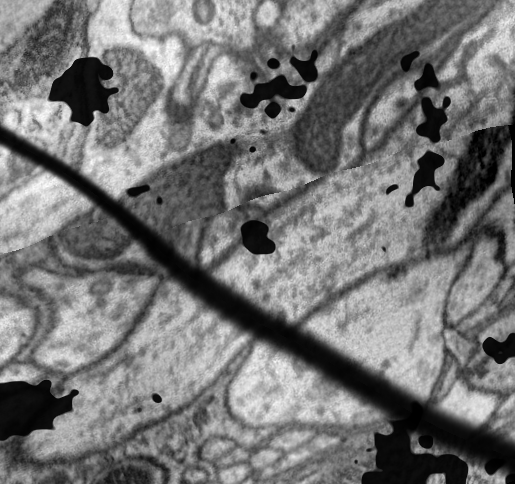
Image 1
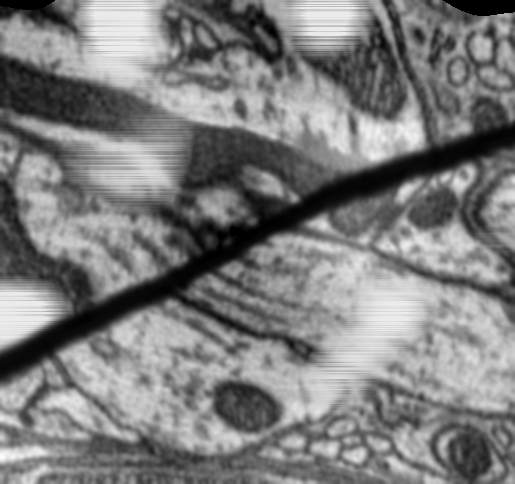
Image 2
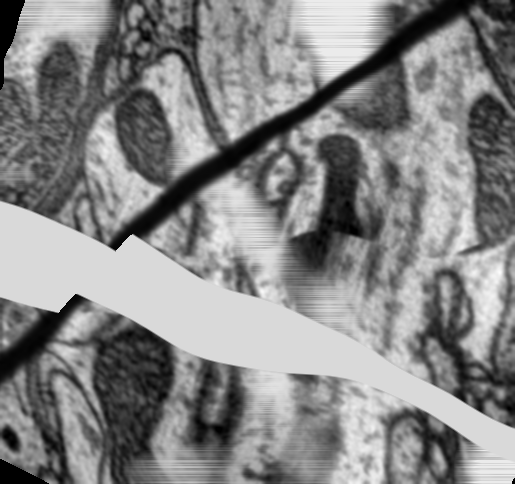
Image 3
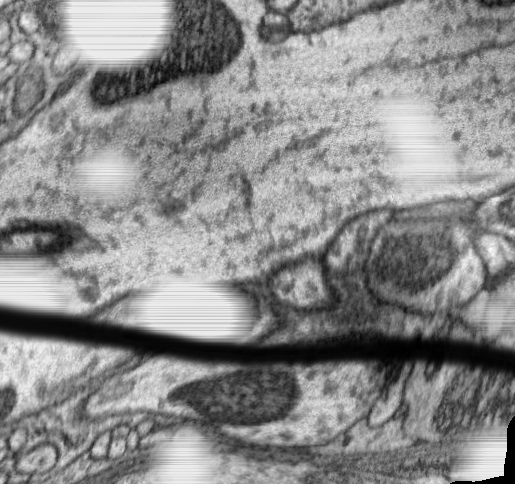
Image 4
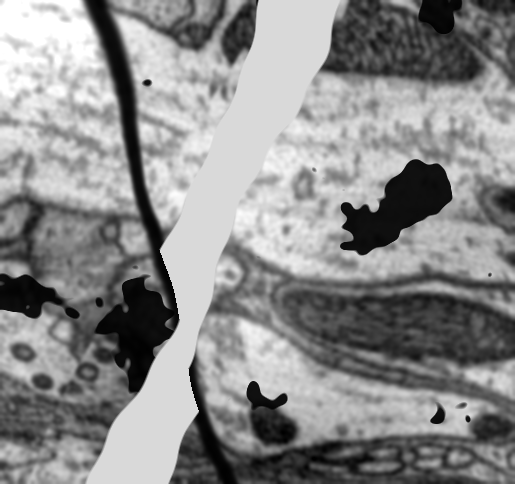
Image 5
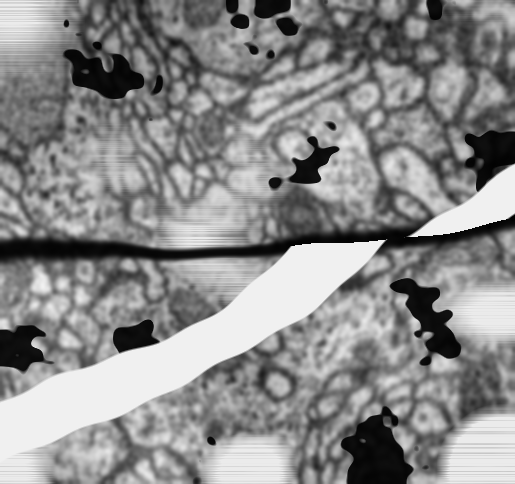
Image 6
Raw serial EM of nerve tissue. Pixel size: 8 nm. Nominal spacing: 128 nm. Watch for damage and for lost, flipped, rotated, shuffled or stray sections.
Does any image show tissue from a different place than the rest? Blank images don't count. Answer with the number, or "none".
6

